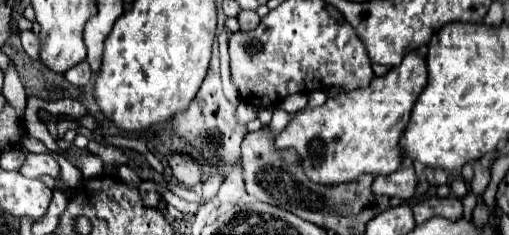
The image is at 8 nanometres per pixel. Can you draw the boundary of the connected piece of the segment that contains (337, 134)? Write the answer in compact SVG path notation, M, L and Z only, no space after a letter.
M416 52L404 56L402 64L386 76L372 78L370 86L350 90L326 104L296 112L290 124L276 136L278 150L296 150L304 174L316 184L346 184L362 174L388 176L402 164L400 136L408 124L410 110L426 86L426 62Z

